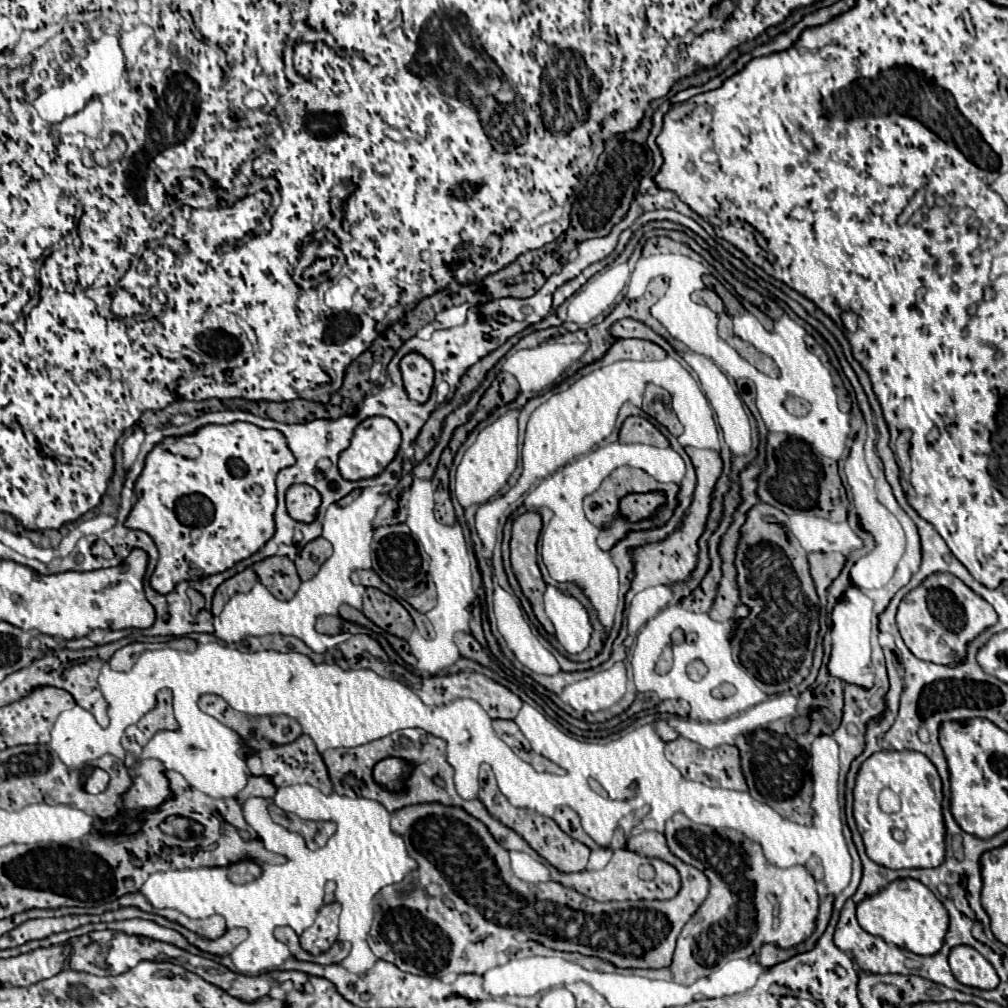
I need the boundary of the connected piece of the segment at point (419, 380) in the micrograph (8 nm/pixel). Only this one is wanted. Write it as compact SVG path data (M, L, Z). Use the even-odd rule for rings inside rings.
M408 353L400 361L400 371L404 379L404 389L412 401L424 403L430 397L434 369L432 363L420 353Z

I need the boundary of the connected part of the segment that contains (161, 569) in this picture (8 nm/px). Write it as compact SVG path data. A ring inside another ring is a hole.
M242 421L228 423L228 425L204 425L204 427L196 429L192 435L184 435L184 437L180 437L180 439L182 439L184 443L194 443L194 445L198 445L200 457L196 457L196 459L186 459L186 457L182 457L182 455L170 453L170 451L164 447L164 443L158 443L158 445L146 455L144 469L142 469L140 477L136 479L136 485L134 485L134 489L138 491L138 501L134 503L130 515L128 515L126 521L124 521L126 527L130 527L130 529L140 529L140 531L148 533L148 535L154 539L156 547L158 547L158 565L156 565L156 569L154 569L154 573L152 573L152 577L150 577L150 585L152 585L158 593L162 593L162 595L170 593L170 591L176 587L176 583L180 583L182 579L190 579L190 581L192 581L192 579L196 579L196 577L202 579L202 577L206 577L206 575L214 575L214 573L218 573L218 571L226 571L226 569L230 569L234 563L238 563L238 561L250 557L254 551L258 551L258 549L266 543L266 539L270 539L270 537L274 535L274 507L276 507L276 483L274 483L274 481L276 481L276 475L278 475L280 469L290 467L290 465L294 465L294 461L296 461L294 455L292 455L292 451L288 449L286 437L284 437L280 431L276 431L276 429L260 429L260 427L252 425L252 423L242 423Z

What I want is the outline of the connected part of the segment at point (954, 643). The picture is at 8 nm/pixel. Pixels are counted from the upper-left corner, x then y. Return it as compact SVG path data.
M932 573L898 605L896 623L906 647L922 661L954 665L966 655L966 643L998 621L994 607L956 575Z

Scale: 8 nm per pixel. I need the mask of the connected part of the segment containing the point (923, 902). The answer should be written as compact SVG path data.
M896 879L874 895L868 895L856 905L856 919L864 931L882 937L900 949L916 955L934 955L948 931L948 911L936 895L916 879Z

